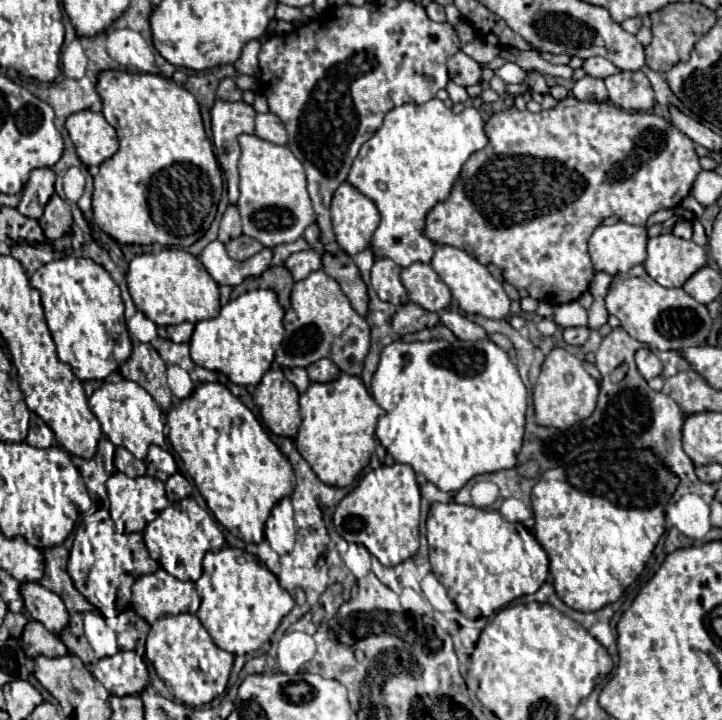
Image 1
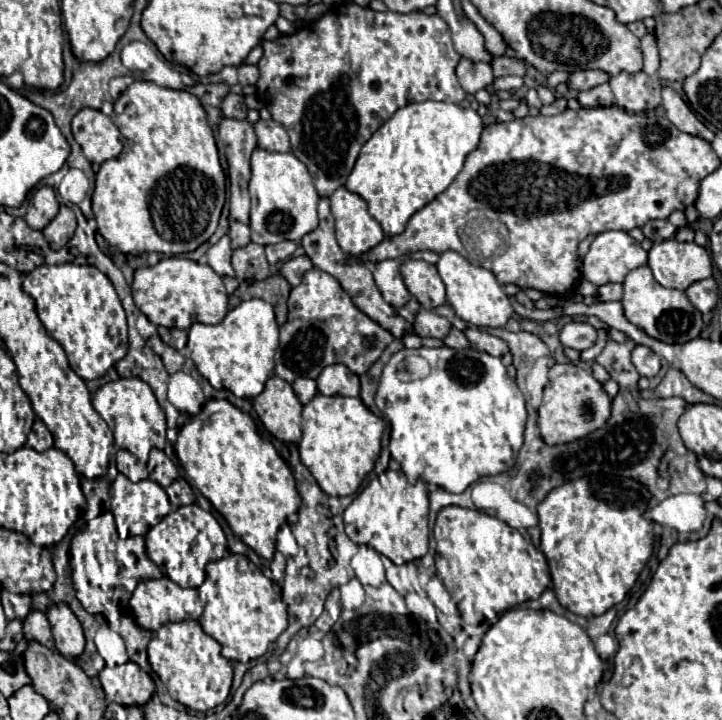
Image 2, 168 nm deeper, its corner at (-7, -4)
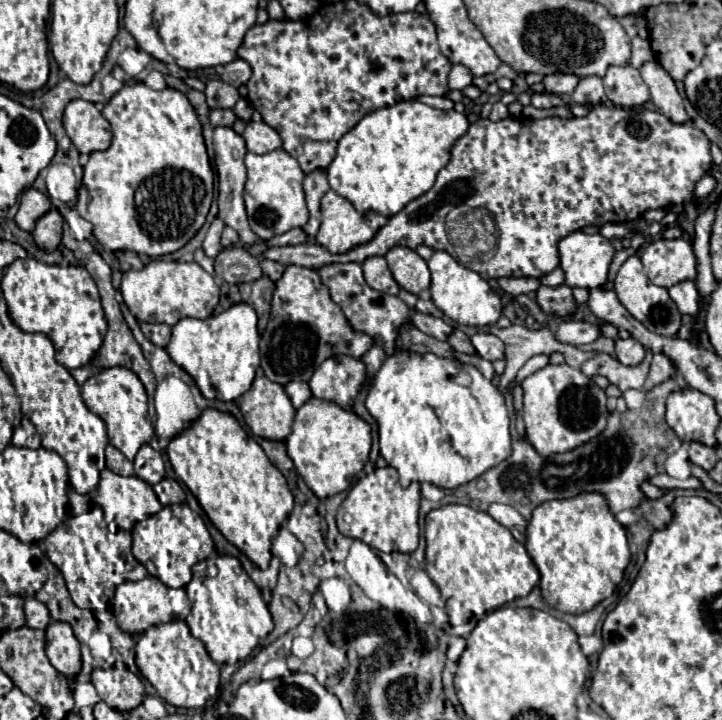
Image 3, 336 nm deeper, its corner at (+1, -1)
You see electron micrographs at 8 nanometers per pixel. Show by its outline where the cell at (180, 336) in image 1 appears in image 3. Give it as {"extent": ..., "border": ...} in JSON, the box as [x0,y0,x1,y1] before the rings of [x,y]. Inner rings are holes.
{"extent":[140,322,170,348],"border":[[[142,322],[140,324],[144,336],[148,336],[148,340],[160,348],[164,348],[170,342],[170,326],[168,324],[148,324]]]}

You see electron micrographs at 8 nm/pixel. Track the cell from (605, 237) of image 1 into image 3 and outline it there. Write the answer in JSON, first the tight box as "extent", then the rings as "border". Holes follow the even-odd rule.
{"extent":[558,232,614,288],"border":[[[572,232],[564,236],[558,244],[558,266],[564,270],[564,284],[570,288],[600,288],[608,278],[614,252],[610,240],[600,234]]]}

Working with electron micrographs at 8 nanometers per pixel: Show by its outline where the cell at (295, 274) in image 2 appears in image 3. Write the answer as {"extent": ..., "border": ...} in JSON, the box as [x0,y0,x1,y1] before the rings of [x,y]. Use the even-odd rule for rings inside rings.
{"extent":[260,260,284,280],"border":[[[262,260],[260,262],[260,268],[262,268],[262,272],[270,278],[270,280],[278,280],[280,276],[282,276],[282,272],[284,272],[284,264],[280,264],[280,262],[272,262],[272,260]]]}

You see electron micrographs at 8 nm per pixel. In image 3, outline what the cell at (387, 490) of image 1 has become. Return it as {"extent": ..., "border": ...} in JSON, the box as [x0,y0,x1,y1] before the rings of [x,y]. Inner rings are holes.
{"extent":[338,466,420,554],"border":[[[390,466],[376,468],[372,474],[366,474],[362,480],[358,480],[352,490],[348,492],[346,500],[338,508],[338,530],[348,536],[366,542],[370,548],[380,552],[404,552],[410,554],[418,546],[418,508],[420,508],[420,483],[412,482],[408,488],[402,488],[398,482],[398,472]]]}

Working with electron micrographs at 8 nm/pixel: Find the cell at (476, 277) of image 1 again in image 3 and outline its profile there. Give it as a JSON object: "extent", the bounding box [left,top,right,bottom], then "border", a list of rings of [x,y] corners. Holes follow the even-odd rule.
{"extent":[428,250,502,326],"border":[[[436,250],[432,254],[432,258],[428,260],[428,268],[432,274],[432,282],[430,282],[432,302],[450,320],[464,326],[488,326],[498,322],[498,318],[502,316],[500,296],[490,288],[490,284],[484,278],[480,278],[480,274],[476,274],[470,268],[464,268],[448,252],[442,250]]]}

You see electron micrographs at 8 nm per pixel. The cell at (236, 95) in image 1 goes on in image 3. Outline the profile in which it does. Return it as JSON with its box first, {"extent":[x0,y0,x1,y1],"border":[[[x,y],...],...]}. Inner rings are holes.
{"extent":[210,110,236,128],"border":[[[212,110],[210,112],[212,128],[216,128],[216,126],[228,126],[230,128],[234,124],[234,120],[236,120],[236,116],[232,110]]]}

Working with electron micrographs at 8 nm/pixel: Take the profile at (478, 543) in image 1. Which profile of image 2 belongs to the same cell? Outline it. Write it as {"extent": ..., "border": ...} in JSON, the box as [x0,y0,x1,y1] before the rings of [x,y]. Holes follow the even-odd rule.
{"extent":[434,507,552,625],"border":[[[444,507],[434,525],[436,569],[456,601],[460,615],[470,625],[492,625],[504,611],[538,599],[550,587],[552,577],[546,557],[520,531],[512,529],[498,517],[466,507]]]}

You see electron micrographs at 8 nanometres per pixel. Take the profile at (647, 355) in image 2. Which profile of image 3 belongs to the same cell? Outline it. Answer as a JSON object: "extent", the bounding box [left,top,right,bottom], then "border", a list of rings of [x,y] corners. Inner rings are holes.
{"extent":[616,338,644,366],"border":[[[634,338],[616,340],[616,358],[626,366],[636,366],[644,360],[644,346]]]}

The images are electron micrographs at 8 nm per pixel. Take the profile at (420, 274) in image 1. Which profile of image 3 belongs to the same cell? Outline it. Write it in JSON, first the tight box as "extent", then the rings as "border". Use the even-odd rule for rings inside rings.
{"extent":[386,246,430,294],"border":[[[394,246],[386,252],[388,268],[394,276],[394,280],[408,292],[420,294],[430,286],[430,270],[426,262],[416,254],[412,248]]]}

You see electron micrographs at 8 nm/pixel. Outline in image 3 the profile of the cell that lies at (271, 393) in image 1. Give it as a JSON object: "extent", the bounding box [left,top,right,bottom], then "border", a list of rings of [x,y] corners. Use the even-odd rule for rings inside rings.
{"extent":[240,374,296,440],"border":[[[262,374],[256,376],[252,382],[252,388],[244,396],[240,396],[240,412],[244,416],[244,422],[252,430],[252,434],[266,440],[286,440],[286,436],[290,434],[290,426],[294,422],[294,414],[296,414],[284,388]]]}

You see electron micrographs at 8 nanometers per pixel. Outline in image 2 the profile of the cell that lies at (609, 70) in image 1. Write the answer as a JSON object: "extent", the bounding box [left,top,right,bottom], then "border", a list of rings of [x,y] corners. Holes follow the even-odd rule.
{"extent":[568,69,610,91],"border":[[[588,69],[588,71],[574,71],[568,79],[570,87],[576,91],[584,91],[584,89],[592,89],[600,83],[608,83],[610,75],[606,71],[596,71],[596,69]]]}

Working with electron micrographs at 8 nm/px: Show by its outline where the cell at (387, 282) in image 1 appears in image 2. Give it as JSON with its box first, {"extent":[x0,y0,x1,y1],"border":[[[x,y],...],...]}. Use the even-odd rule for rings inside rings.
{"extent":[374,259,410,309],"border":[[[400,259],[378,261],[374,267],[374,281],[384,301],[390,303],[394,309],[404,307],[410,301],[410,293],[400,275]]]}

